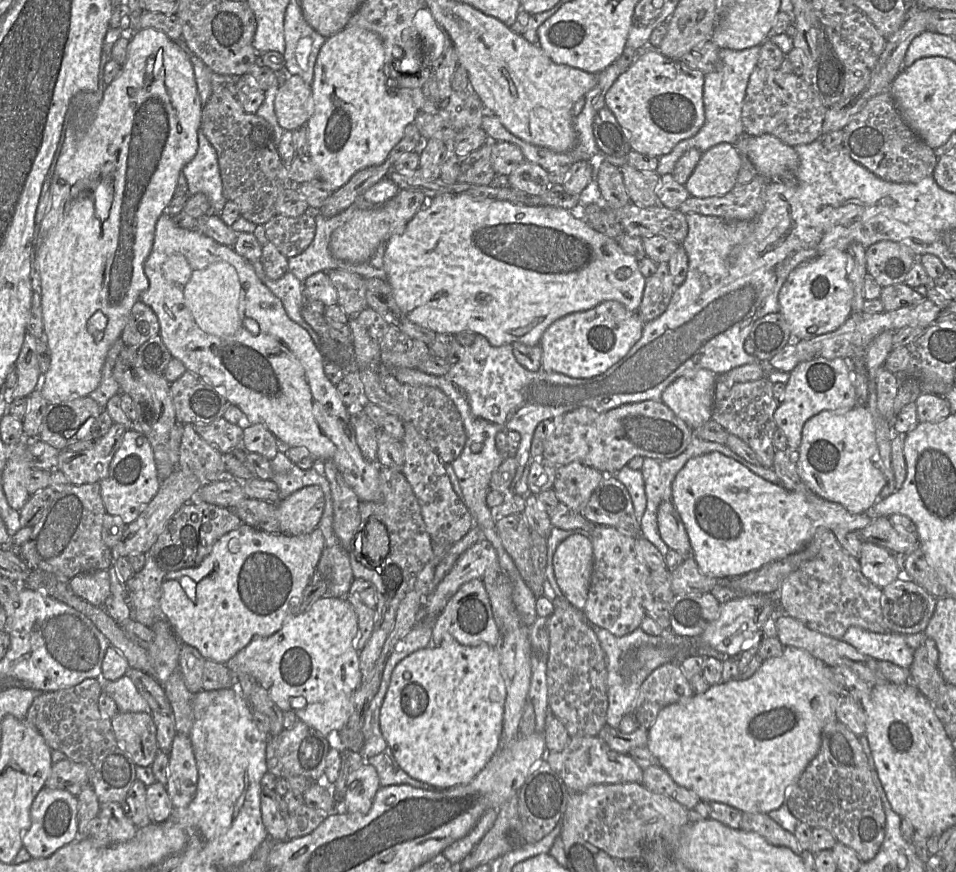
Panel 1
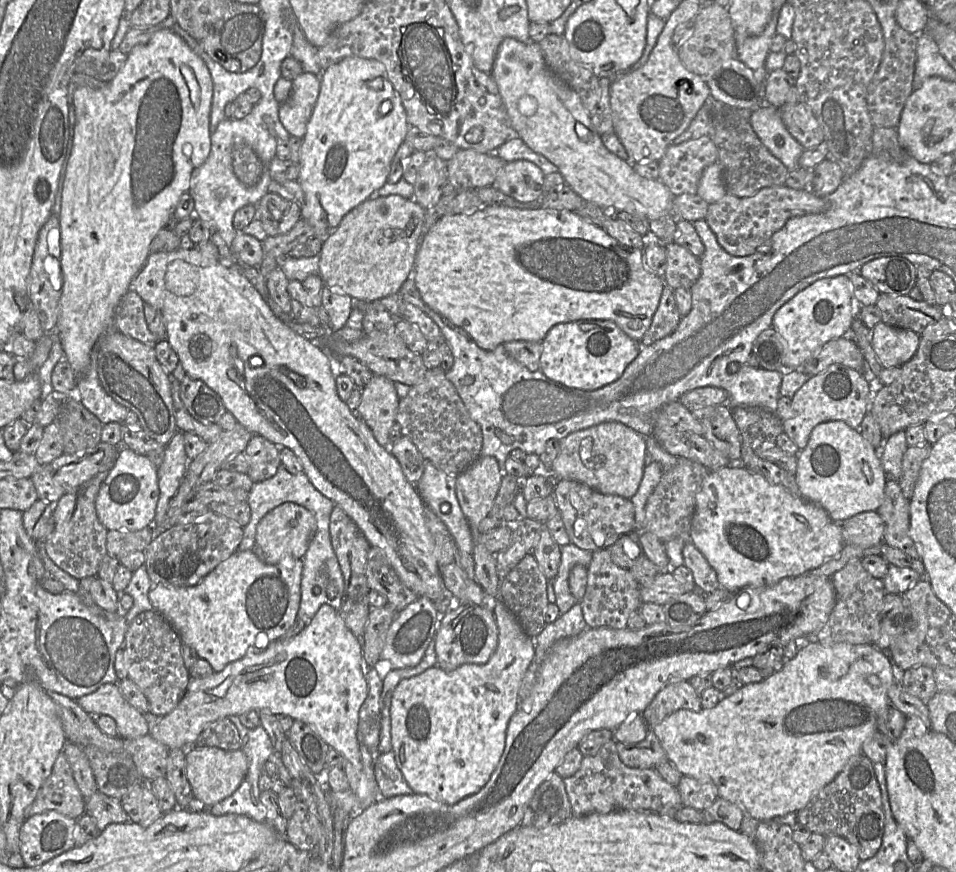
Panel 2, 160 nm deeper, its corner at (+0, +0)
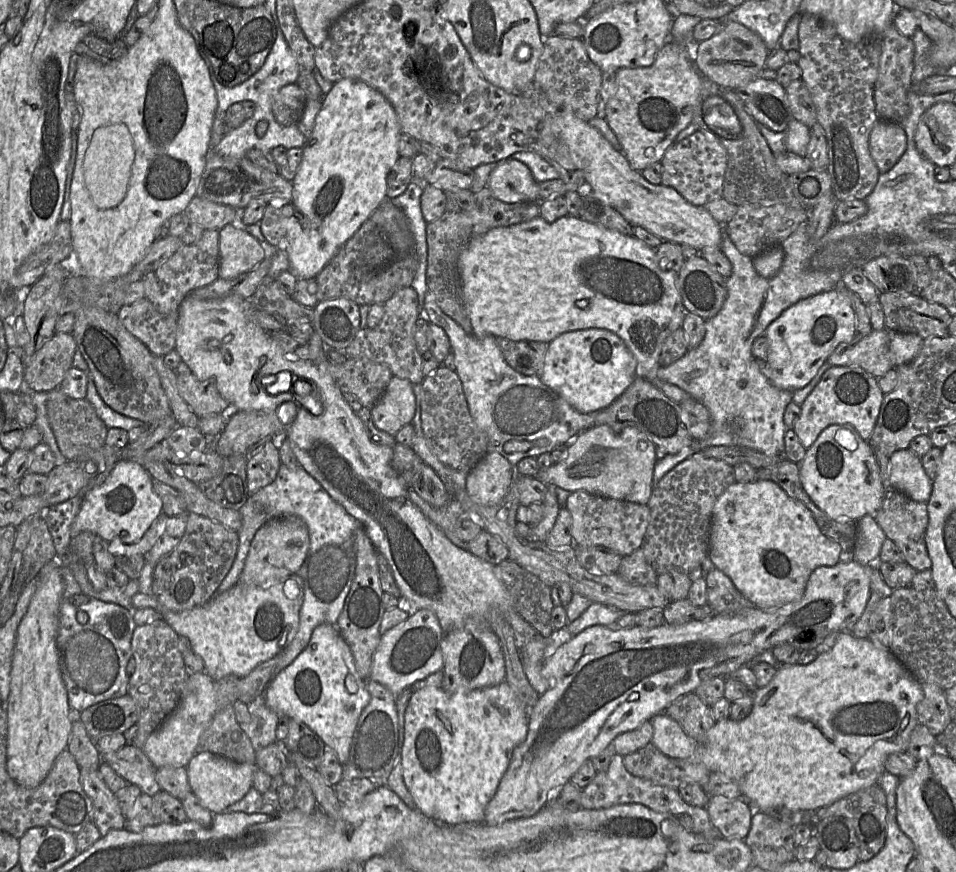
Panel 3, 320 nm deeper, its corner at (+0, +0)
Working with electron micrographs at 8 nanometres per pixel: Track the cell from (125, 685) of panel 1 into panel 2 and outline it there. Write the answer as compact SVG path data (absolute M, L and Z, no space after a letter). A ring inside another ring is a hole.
M118 683L104 684L75 701L92 716L105 714L112 717L116 722L118 736L123 739L136 739L149 733L144 715L123 698Z

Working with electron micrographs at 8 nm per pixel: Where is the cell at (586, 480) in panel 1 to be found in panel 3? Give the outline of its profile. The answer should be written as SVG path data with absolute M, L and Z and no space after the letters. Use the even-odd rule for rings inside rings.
M576 491L568 496L565 508L571 515L573 545L605 547L622 557L628 556L641 548L649 523L649 508L647 505Z

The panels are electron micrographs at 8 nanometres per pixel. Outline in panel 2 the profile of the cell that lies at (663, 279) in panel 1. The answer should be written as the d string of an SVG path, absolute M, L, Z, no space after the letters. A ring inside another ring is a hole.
M665 285L659 305L655 311L651 325L640 341L642 347L672 334L678 327L681 316L673 294L674 290Z

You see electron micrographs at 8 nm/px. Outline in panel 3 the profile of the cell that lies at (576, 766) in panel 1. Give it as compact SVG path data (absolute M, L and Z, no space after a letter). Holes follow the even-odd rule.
M613 755L609 769L597 772L593 781L581 790L581 808L605 809L619 804L641 803L660 813L670 813L675 816L688 814L693 818L693 832L702 835L707 840L724 838L721 832L713 825L705 807L698 807L686 803L678 790L668 786L661 786L653 782L632 775L624 765L623 756Z

